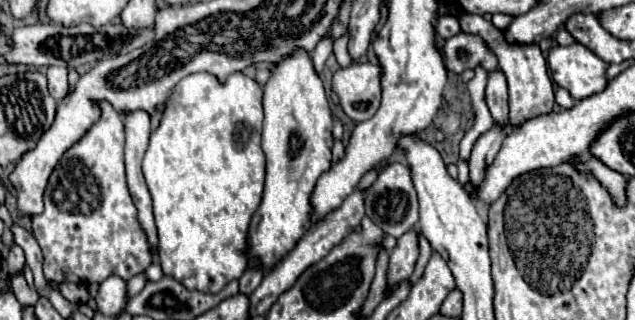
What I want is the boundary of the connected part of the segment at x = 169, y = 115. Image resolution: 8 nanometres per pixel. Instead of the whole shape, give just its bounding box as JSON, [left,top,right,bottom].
[142,73,264,293]

